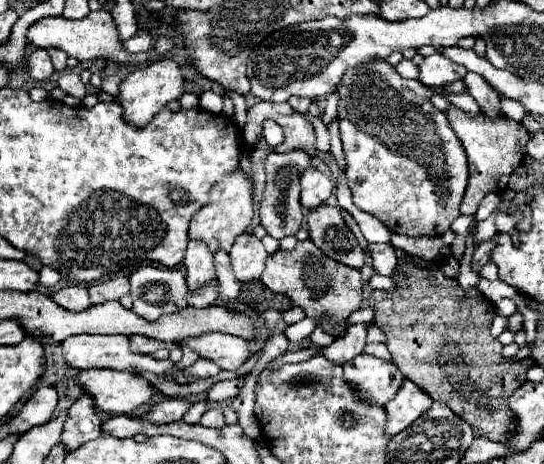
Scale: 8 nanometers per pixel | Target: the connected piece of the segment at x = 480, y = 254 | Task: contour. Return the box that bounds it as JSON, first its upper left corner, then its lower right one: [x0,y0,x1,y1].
[471,236,497,272]

